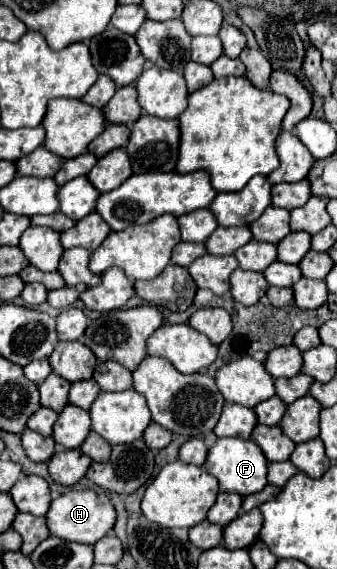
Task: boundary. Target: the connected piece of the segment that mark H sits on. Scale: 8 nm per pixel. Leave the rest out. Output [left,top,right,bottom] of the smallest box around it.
[46,490,116,544]

